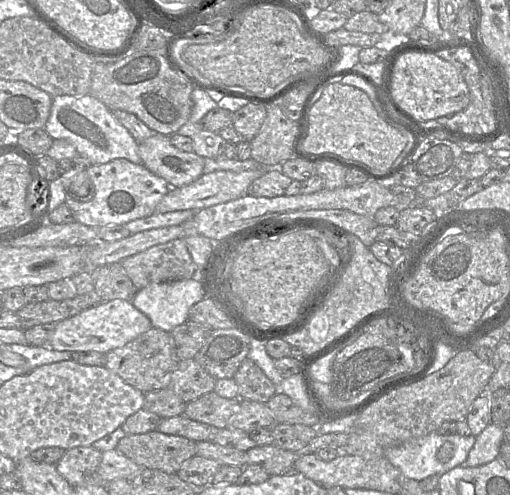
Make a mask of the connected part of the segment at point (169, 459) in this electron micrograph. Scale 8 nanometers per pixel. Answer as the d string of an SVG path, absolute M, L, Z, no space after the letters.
M155 430L126 435L115 450L141 468L176 473L184 462L196 455L196 442Z

